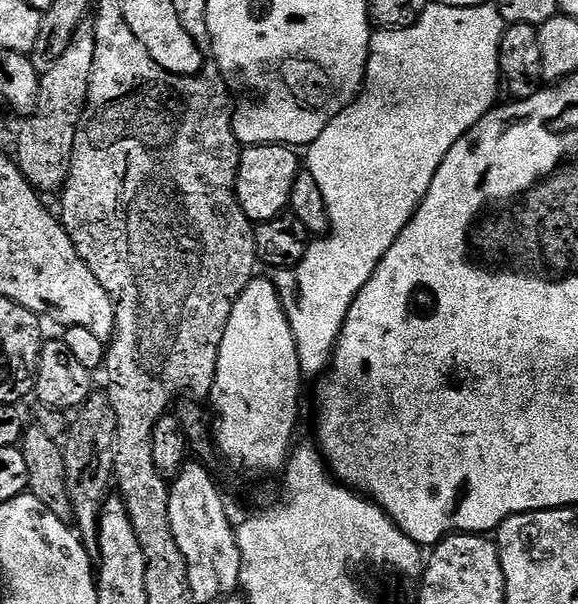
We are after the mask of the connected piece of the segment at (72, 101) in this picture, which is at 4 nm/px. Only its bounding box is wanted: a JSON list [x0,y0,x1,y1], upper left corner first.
[17,22,95,194]

